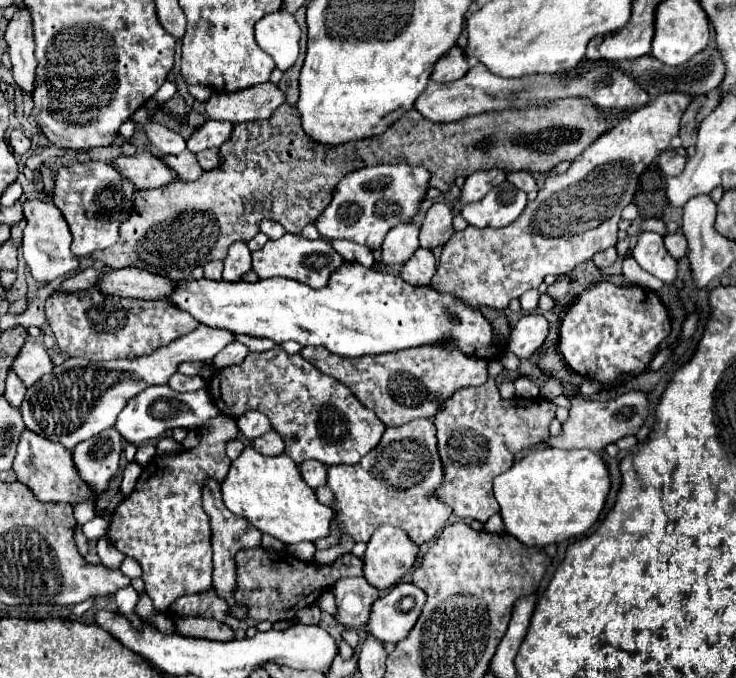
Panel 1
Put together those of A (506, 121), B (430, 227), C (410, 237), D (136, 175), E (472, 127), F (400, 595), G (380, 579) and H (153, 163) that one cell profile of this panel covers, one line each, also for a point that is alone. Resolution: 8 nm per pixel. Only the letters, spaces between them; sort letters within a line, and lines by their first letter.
A E
B
C
D H
F
G

